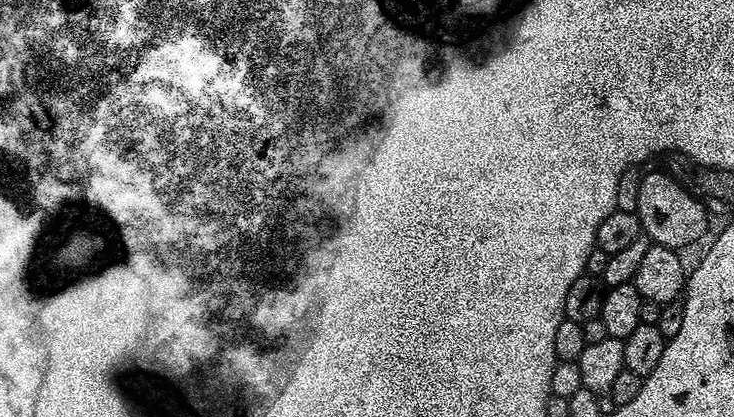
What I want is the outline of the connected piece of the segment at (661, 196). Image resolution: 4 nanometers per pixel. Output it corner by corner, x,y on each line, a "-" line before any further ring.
644,172
638,186
636,215
640,218
643,235
654,244
678,249
709,231
710,213
679,179
664,172

